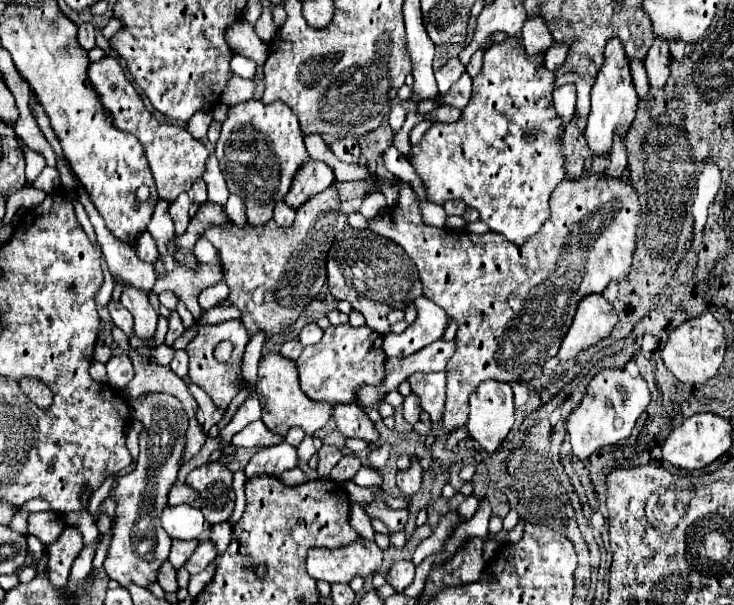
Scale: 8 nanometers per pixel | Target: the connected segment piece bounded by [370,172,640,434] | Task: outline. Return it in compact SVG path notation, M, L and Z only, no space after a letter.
M584 172L578 178L566 178L558 184L550 196L550 220L522 246L508 242L502 234L474 234L470 230L446 230L432 228L422 222L420 204L412 186L400 180L400 202L386 208L382 214L370 220L370 230L394 240L404 248L418 268L424 296L438 304L458 324L456 352L446 366L446 408L442 418L442 430L450 434L456 426L466 424L470 406L468 398L480 382L526 382L540 376L548 358L558 354L560 342L570 328L574 310L586 294L602 294L602 290L614 282L624 280L632 270L636 252L636 232L640 222L638 192L628 176L602 178L600 174Z

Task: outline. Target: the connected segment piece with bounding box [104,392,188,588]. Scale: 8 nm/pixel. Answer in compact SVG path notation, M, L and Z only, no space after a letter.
M148 392L138 398L128 400L130 416L142 422L140 432L140 456L136 470L124 474L116 480L116 486L110 492L110 498L116 502L114 528L110 536L108 556L104 560L106 574L120 582L120 586L138 584L148 586L156 580L160 564L168 558L172 540L162 528L162 510L166 510L168 492L176 484L178 472L182 468L182 456L186 450L186 430L188 416L178 398L160 392Z

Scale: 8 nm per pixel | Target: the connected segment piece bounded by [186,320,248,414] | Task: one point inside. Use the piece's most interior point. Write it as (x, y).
(220, 381)

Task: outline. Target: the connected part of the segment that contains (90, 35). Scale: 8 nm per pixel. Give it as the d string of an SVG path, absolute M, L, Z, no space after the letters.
M80 24L78 30L78 42L84 50L94 48L94 24Z

